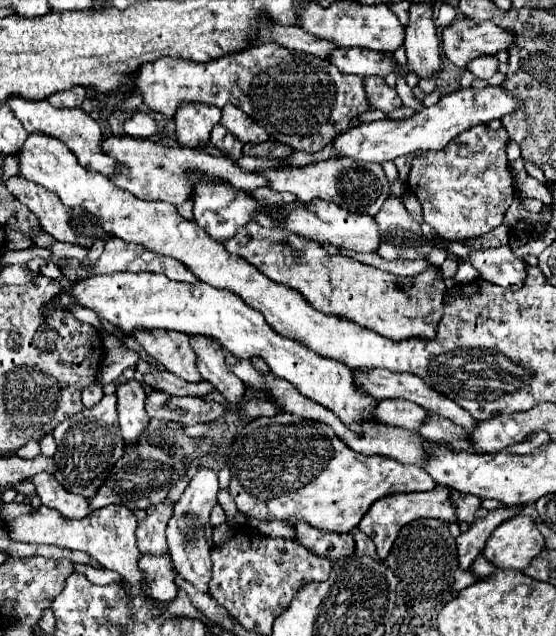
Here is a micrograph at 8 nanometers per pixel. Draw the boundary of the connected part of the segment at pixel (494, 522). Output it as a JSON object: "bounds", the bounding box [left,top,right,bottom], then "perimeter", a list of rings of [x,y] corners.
{"bounds":[456,509,516,569],"perimeter":[[[496,509],[490,515],[486,515],[484,519],[476,519],[474,525],[470,525],[470,529],[466,533],[462,533],[460,537],[456,537],[456,547],[458,547],[458,563],[460,569],[468,569],[470,563],[482,553],[488,537],[492,535],[492,531],[502,525],[506,519],[514,517],[516,509]]]}

